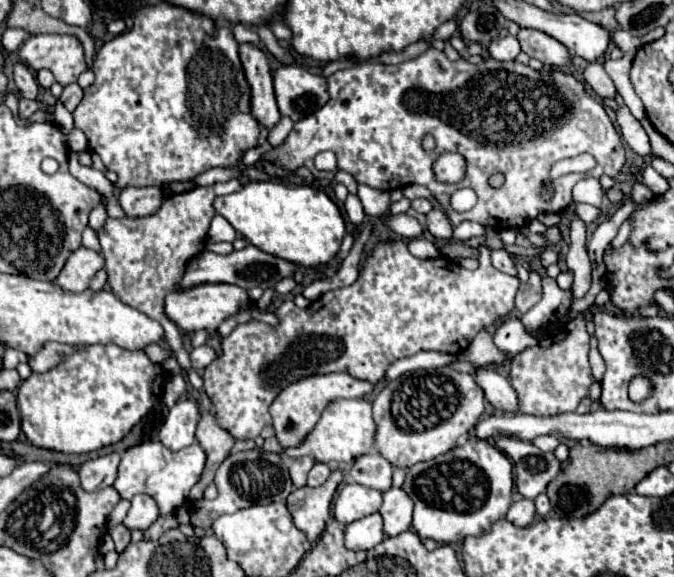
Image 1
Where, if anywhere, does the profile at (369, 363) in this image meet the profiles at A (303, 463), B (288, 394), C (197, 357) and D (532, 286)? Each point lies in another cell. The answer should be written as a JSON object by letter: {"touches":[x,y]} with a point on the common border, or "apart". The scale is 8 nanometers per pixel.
{"A":"apart","B":{"touches":[316,374]},"C":{"touches":[211,362]},"D":{"touches":[515,295]}}

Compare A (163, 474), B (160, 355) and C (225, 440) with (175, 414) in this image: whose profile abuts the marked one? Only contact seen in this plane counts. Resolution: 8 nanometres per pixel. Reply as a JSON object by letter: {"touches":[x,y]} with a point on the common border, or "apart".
{"A":{"touches":[170,448]},"B":"apart","C":{"touches":[196,427]}}

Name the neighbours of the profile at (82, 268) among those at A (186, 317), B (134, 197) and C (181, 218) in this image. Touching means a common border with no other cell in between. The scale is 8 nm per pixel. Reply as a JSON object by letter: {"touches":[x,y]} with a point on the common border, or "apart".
{"A":"apart","B":"apart","C":{"touches":[103,258]}}

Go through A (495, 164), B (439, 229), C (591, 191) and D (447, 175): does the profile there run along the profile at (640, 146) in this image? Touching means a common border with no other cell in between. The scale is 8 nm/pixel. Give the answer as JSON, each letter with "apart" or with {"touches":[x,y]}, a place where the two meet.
{"A":{"touches":[620,135]},"B":"apart","C":"apart","D":"apart"}

